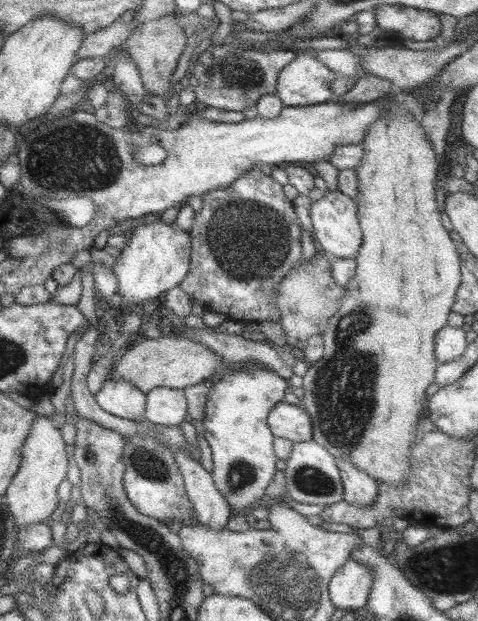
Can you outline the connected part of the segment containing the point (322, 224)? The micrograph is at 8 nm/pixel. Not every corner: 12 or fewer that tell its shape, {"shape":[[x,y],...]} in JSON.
{"shape":[[338,190],[309,207],[324,255],[354,258],[361,243],[355,202]]}

